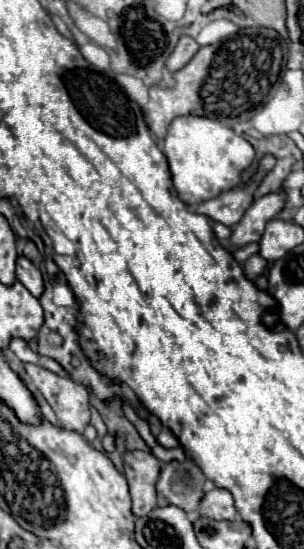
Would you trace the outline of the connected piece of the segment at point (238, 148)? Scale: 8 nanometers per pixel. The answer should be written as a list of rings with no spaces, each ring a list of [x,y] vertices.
[[[193,115],[177,117],[169,125],[163,141],[163,153],[169,161],[177,195],[187,205],[203,203],[211,197],[217,197],[221,191],[235,189],[237,179],[245,169],[249,169],[255,157],[253,145],[243,135],[237,135],[233,129],[215,119]]]

